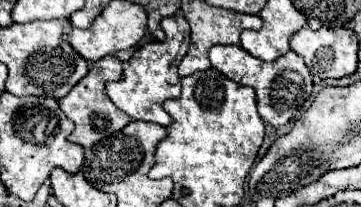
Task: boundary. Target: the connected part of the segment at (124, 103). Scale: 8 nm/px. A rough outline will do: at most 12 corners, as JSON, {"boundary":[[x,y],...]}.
{"boundary":[[164,17],[166,39],[132,55],[106,93],[132,119],[168,127],[181,95],[188,35]]}

